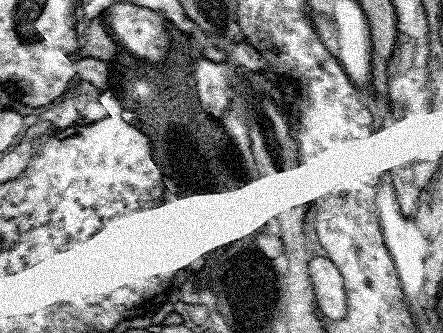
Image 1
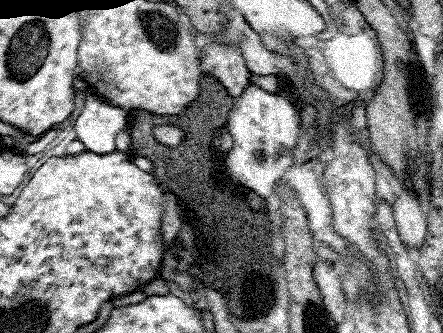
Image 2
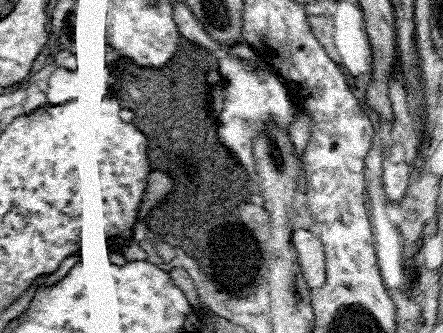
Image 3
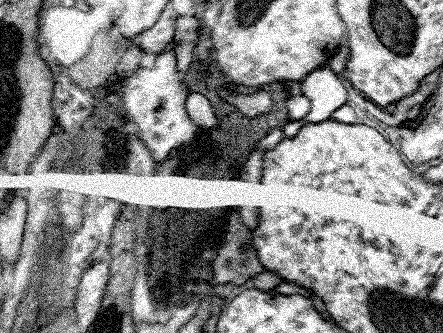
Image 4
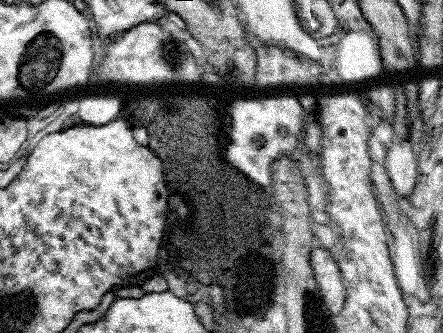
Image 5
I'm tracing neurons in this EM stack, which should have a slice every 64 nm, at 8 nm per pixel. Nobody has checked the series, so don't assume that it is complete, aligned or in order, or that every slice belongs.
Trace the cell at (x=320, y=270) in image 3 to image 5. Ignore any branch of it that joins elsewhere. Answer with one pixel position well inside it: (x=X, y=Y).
(x=326, y=269)

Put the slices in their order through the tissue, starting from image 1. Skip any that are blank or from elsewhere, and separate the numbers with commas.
1, 3, 5, 2, 4

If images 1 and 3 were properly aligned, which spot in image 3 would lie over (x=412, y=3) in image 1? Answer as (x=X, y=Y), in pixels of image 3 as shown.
(x=406, y=4)

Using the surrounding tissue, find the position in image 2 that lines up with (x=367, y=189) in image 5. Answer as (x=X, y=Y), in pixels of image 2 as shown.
(x=377, y=233)

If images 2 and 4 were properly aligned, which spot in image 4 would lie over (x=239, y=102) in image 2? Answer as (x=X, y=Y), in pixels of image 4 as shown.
(x=179, y=73)

